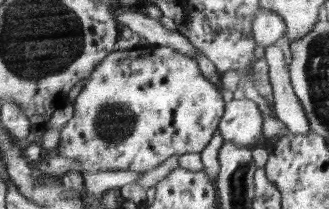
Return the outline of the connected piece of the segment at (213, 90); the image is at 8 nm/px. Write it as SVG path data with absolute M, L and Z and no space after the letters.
M148 44L146 46L136 46L134 48L125 49L123 51L114 51L111 56L103 61L102 64L95 70L92 76L89 77L88 82L85 83L79 95L72 103L75 107L75 116L72 120L62 127L60 131L60 140L56 149L58 155L62 157L71 158L72 160L79 161L80 168L77 170L82 175L85 171L134 171L144 172L150 169L156 169L160 164L168 161L170 157L176 155L184 155L187 153L202 153L206 149L206 145L211 144L214 133L219 129L220 121L225 114L227 106L222 92L218 86L212 83L203 71L200 70L199 63L188 55L166 46L156 46Z

